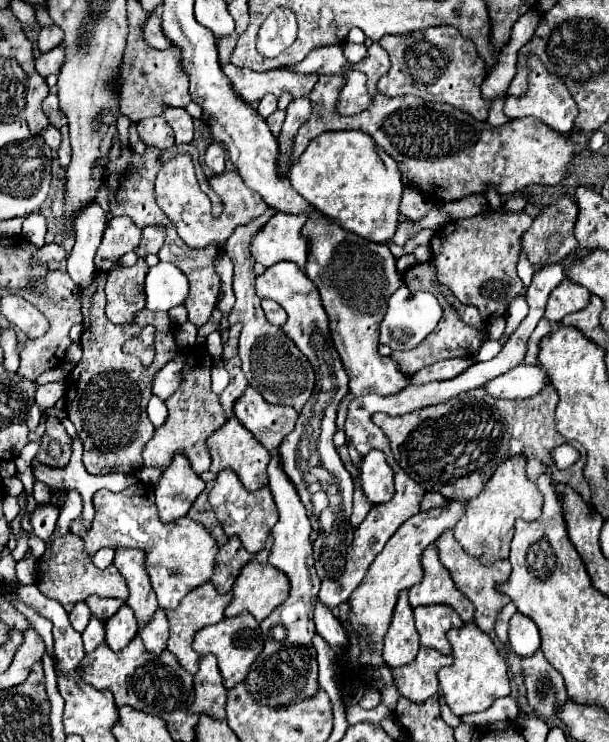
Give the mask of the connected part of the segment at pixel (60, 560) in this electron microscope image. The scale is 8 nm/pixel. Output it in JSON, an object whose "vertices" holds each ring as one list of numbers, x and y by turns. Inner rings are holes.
{"vertices":[[70,533,66,537,60,537,52,543,48,553,44,553,44,561,38,565,38,579,36,579,38,589,50,597,62,603,62,607,70,613,72,605,76,601,84,601,88,595,98,595,98,597,118,597,118,599,128,599,128,585,120,571,110,565,106,569,96,569,84,553,84,541,76,537,76,533]]}

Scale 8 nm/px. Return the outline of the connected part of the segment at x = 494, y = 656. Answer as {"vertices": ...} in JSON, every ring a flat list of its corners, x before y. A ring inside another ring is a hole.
{"vertices":[[474,621,464,623,460,629,450,629,448,641,452,645,454,663,450,667,440,669,438,679,452,713,460,717,466,713,486,711,496,699,510,695,510,679,508,679,506,661,498,653,494,641]]}

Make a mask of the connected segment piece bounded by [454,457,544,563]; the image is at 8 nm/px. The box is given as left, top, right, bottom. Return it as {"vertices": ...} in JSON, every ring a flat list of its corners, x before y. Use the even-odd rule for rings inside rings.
{"vertices":[[508,457,494,471,484,491,468,501,464,517,454,527,454,537,460,541,466,553,480,557,484,563,492,563,498,559,508,559,510,541,514,537,514,521,518,517,526,521,534,521,540,515,544,495,538,491,536,483,526,475,524,457]]}

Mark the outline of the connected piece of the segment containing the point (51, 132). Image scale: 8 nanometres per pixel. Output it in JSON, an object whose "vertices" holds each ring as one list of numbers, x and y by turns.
{"vertices":[[50,125,50,127,46,127,46,129,44,129,44,131,40,133,40,135,42,135,44,143,46,143,46,145,50,145,50,147,52,147,54,151,56,151,56,149,60,147,60,143,62,143,62,137,60,137,60,131,58,131,56,127,52,127,52,125]]}

